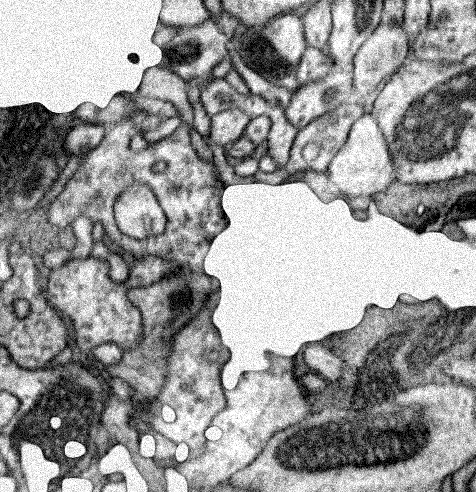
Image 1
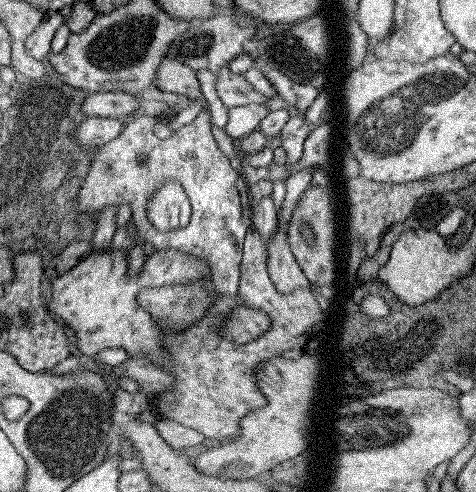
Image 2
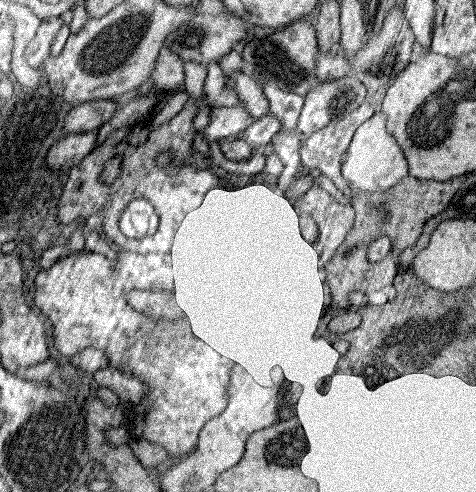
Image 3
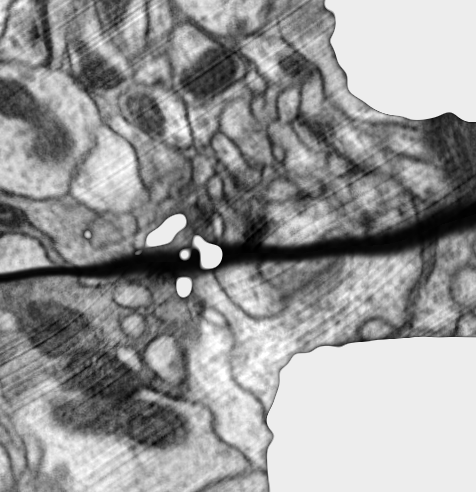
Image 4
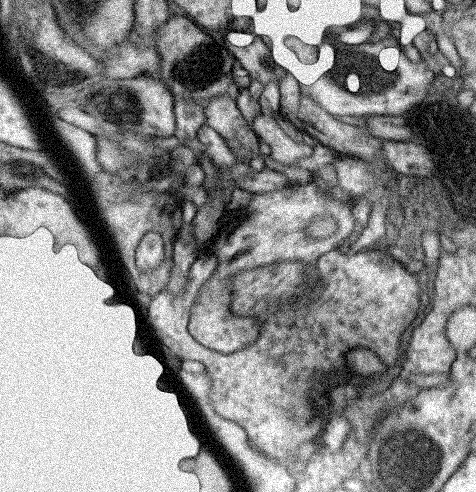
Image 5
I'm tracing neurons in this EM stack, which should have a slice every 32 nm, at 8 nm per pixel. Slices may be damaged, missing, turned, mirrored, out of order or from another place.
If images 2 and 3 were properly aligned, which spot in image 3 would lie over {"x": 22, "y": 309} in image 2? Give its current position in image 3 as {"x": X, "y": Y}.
{"x": 7, "y": 300}

